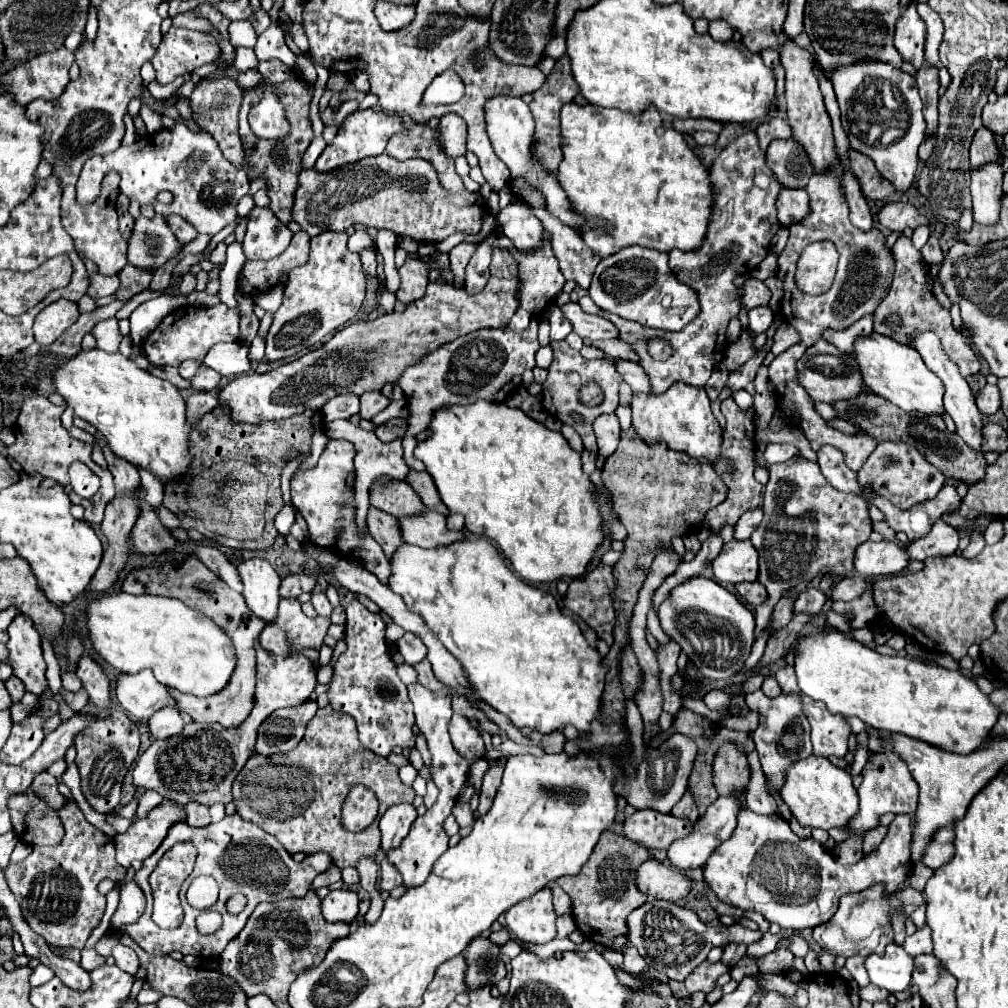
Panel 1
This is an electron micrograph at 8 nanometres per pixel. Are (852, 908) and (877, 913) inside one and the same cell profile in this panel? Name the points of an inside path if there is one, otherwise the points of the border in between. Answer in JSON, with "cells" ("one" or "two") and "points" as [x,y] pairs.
{"cells":"one","points":[[865,911]]}

